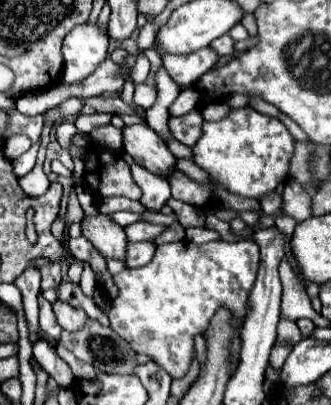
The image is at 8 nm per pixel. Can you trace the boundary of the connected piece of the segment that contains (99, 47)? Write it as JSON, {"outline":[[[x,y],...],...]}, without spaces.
{"outline":[[[79,24],[63,40],[63,82],[79,82],[87,78],[99,62],[105,60],[109,50],[107,28],[99,24]]]}

